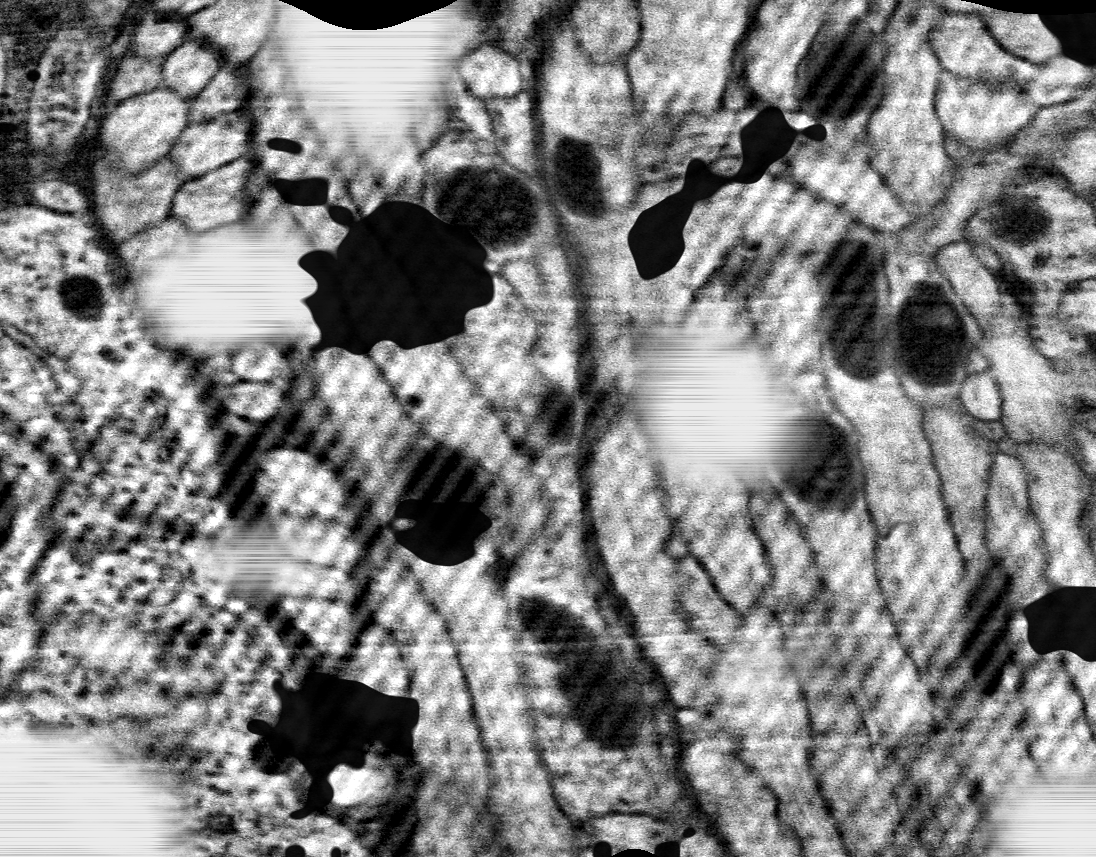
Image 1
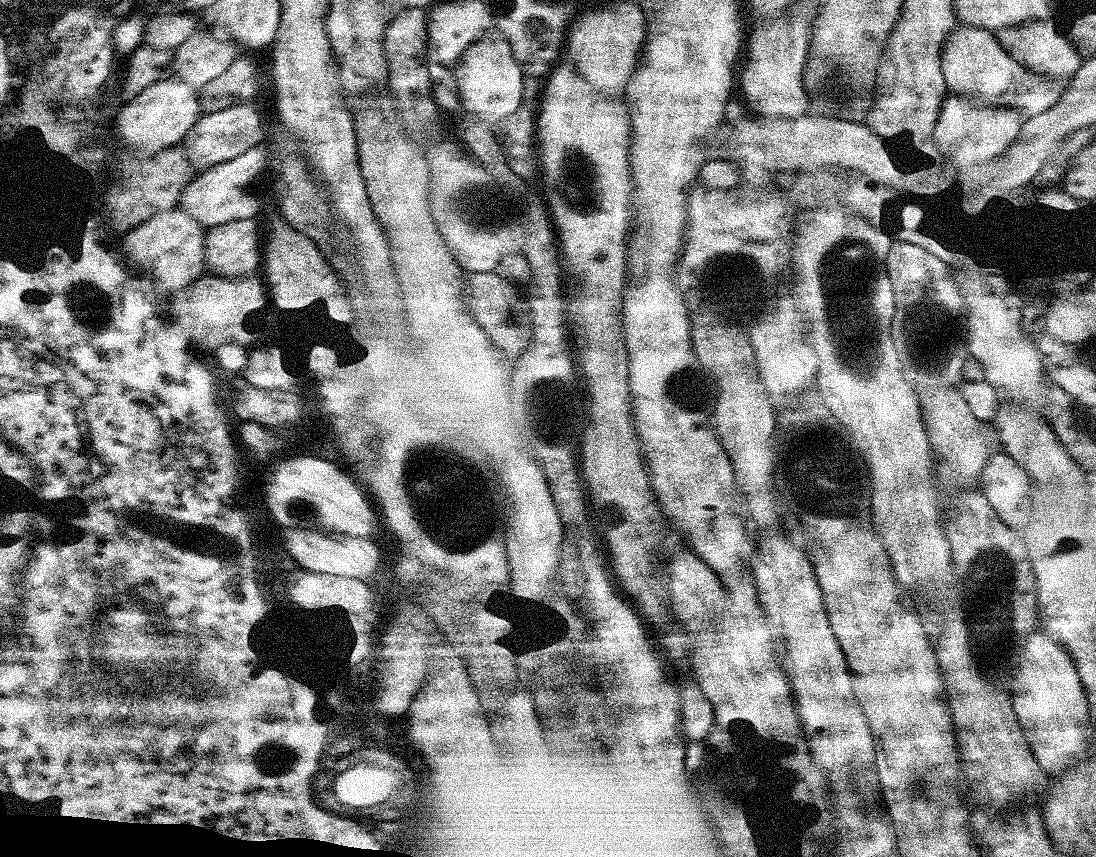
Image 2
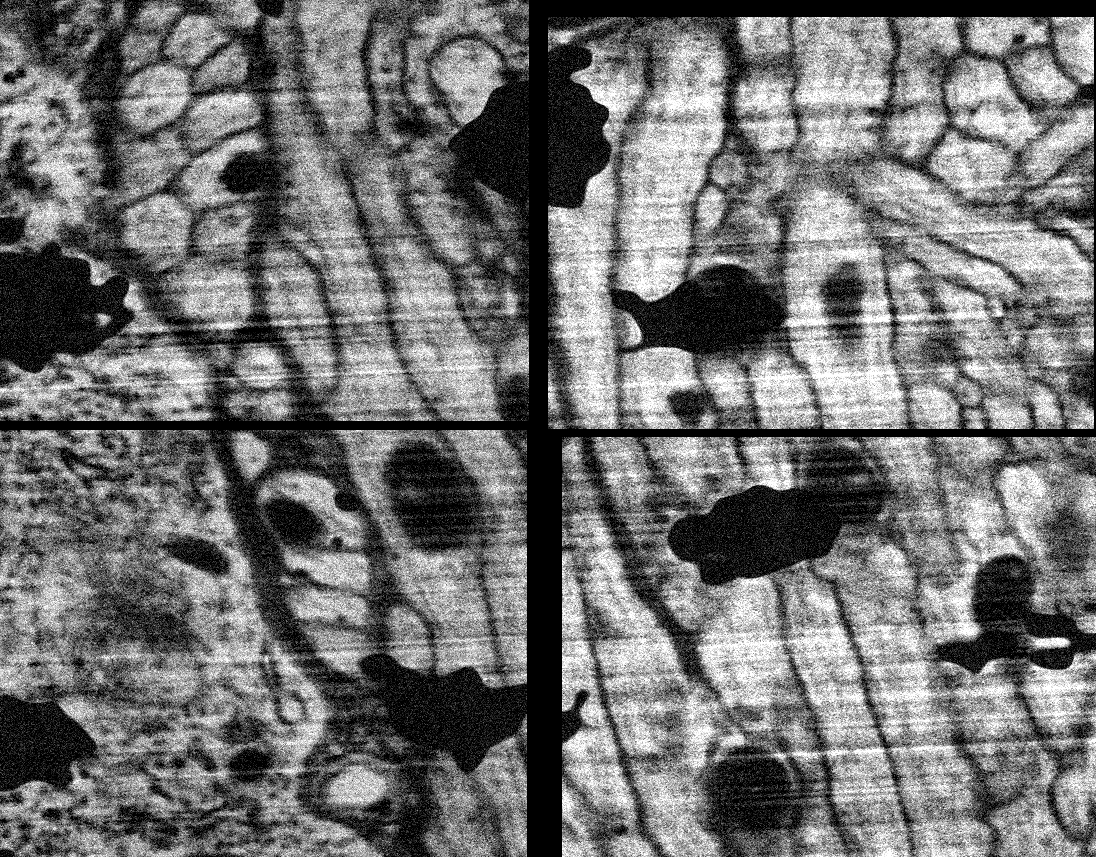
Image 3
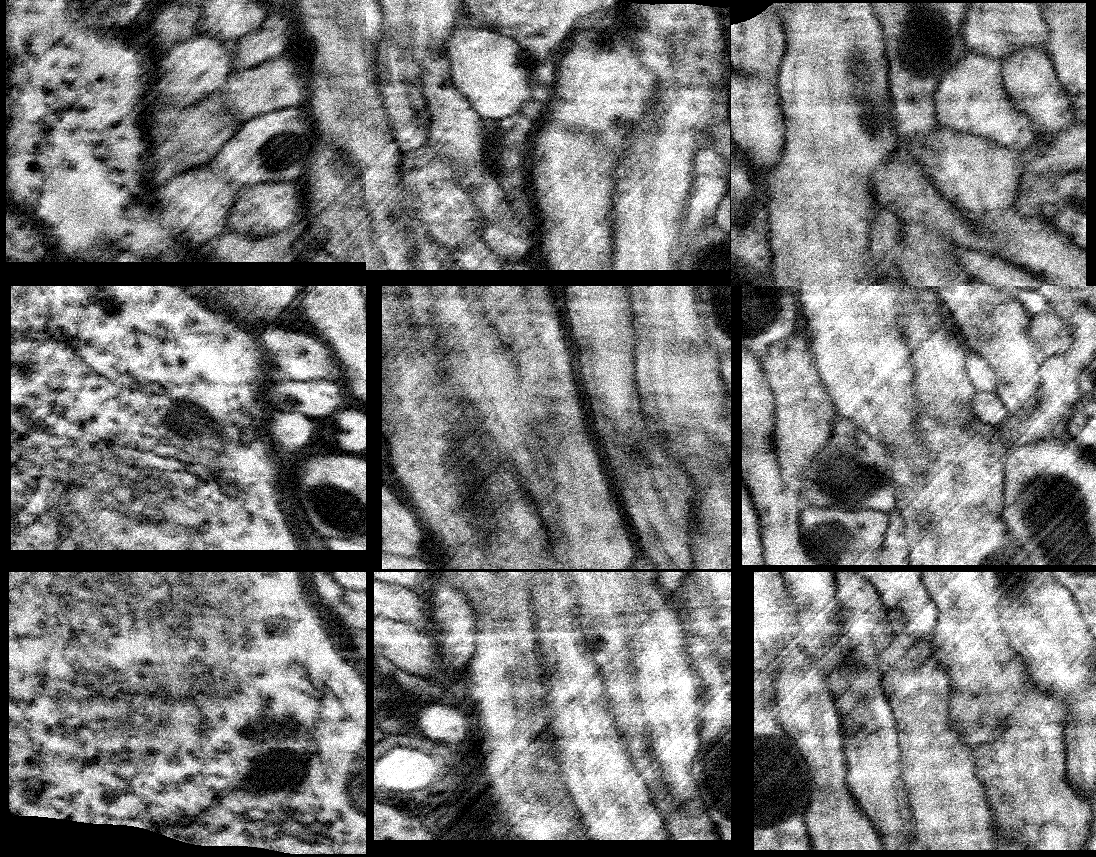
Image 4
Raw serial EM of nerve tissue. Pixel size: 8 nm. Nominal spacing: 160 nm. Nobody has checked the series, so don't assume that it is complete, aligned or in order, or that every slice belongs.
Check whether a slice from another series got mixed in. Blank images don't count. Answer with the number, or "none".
none

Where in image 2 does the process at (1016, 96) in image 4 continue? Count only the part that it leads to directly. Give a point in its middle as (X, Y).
(1043, 46)

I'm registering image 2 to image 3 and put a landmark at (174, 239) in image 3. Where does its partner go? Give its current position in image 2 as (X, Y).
(194, 247)

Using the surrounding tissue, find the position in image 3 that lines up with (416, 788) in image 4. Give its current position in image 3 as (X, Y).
(385, 806)

